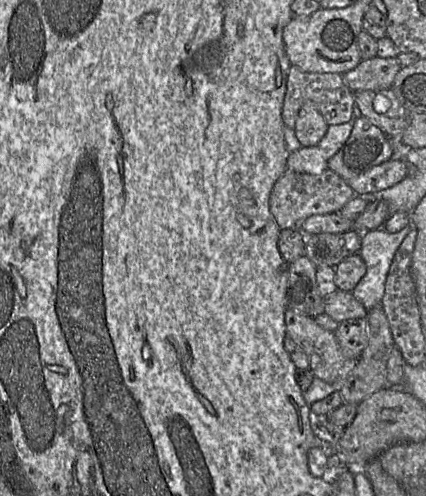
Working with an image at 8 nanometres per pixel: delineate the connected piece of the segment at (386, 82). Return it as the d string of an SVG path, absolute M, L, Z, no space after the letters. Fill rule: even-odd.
M375 56L361 61L354 69L344 73L343 80L353 92L391 89L401 68L397 58Z

